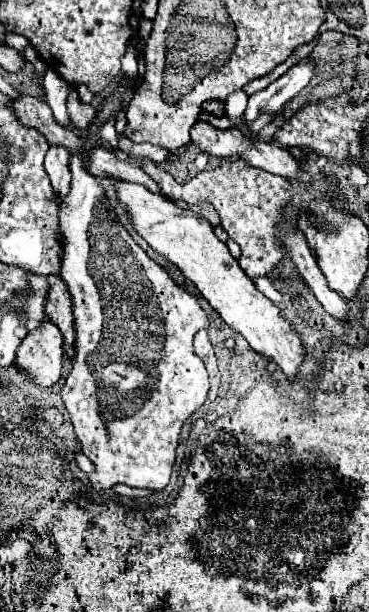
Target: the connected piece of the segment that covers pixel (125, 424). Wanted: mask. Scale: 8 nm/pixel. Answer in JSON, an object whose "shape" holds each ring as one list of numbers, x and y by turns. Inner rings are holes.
{"shape":[[123,77,123,81,119,83,117,91,107,95,103,99,103,103,97,107,97,117,93,119,93,123,89,125,89,133,85,139,85,149,81,151,75,151,69,159,69,169,71,169,71,175,73,175,73,181,71,181,71,191,61,199,61,205,59,205,59,225,61,225,61,243,63,243,63,249,65,249,65,255,63,255,63,271,61,271,61,279,65,281,67,285,67,291,71,295,71,303,73,303,73,327,75,327,75,359,73,359,73,369,65,381,65,387,61,389,61,399,69,411,69,417,71,417,71,423,75,427,75,435,81,443,81,451,83,455,87,455,93,465,95,465,95,471,89,473,89,483,95,491,101,491,101,489,111,489,115,487,117,483,123,483,123,485,129,485,129,487,139,487,139,489,165,489,165,485,169,483,171,479,171,473,173,473,173,463,175,463,175,449,179,445,179,435,181,435,181,429,185,425,185,421,203,405,205,401,205,393,209,391,209,379,207,379,207,369,203,365,203,361,195,355,193,351,193,337,199,329,203,327,209,327,209,319,205,315,205,311,201,309,201,305,197,303,197,299,193,295,189,295,185,289,181,289,169,275,167,271,157,265,137,243,135,239,125,231,123,223,119,221,119,217,115,215,113,207,107,203,105,199,105,191,103,187,99,185,99,181,87,171,87,165,89,165,89,151,91,149,97,149,101,147,101,139,93,139,93,137,101,137,99,129,111,121,111,119,117,119,117,113,123,111,129,101,133,99,135,91,139,87,139,77,133,79,133,83,129,85,129,77]]}

